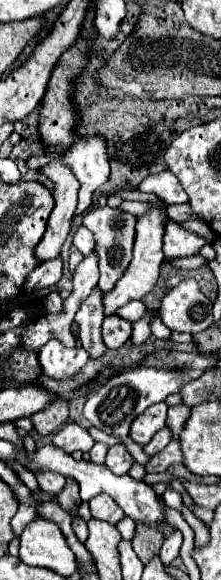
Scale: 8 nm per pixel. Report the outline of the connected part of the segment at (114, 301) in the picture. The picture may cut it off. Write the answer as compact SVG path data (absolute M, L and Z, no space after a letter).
M150 203L150 211L146 211L144 215L140 215L136 219L136 241L134 241L134 257L126 269L126 273L122 275L122 279L116 283L116 287L104 295L104 315L110 317L116 313L118 307L126 305L132 299L142 299L148 291L152 291L152 287L156 285L158 279L158 269L160 263L164 259L162 255L162 237L164 237L164 225L168 221L166 215L166 203L154 205Z

